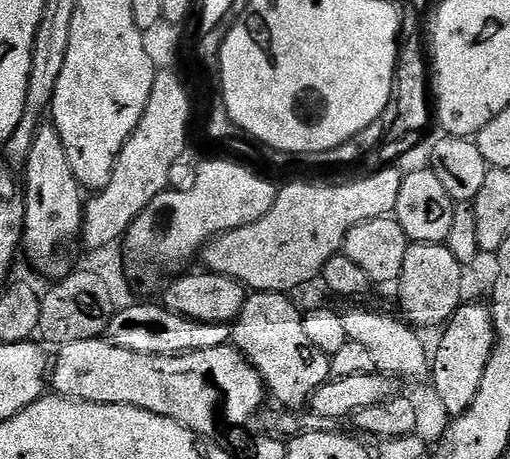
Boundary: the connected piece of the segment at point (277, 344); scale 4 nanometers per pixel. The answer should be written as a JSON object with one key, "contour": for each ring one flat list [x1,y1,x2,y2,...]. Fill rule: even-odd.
{"contour":[[251,291,244,310,232,321,232,344,260,374,267,393,279,400,286,410,307,407,316,390,331,379,330,357,324,355,307,338,302,321,303,309,298,309,284,292]]}

